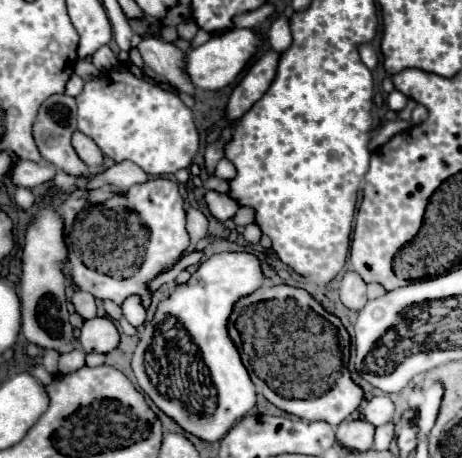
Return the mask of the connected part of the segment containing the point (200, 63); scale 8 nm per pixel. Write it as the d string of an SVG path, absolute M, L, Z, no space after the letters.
M233 28L229 32L213 36L203 46L191 50L189 56L187 56L187 74L191 76L191 80L197 88L203 88L203 90L225 88L231 82L235 82L235 78L241 74L241 70L247 66L247 62L255 56L259 46L261 46L259 30Z

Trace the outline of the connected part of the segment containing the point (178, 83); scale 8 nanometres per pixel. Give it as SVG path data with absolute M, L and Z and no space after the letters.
M159 38L141 40L139 52L145 60L145 66L151 68L157 76L165 78L171 86L179 88L181 92L195 96L193 86L189 86L189 78L181 74L181 58L185 58L187 52L177 48L173 42L163 42Z

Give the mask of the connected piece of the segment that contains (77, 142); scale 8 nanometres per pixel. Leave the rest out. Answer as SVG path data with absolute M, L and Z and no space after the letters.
M79 130L73 132L73 140L71 140L77 156L89 166L89 168L99 168L103 164L103 154L99 150L99 146L85 134L81 134Z

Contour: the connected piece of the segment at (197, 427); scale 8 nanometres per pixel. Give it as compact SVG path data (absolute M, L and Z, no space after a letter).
M215 254L201 262L189 284L159 304L153 322L139 336L131 366L141 390L163 414L203 442L219 442L255 406L255 386L227 336L227 318L241 296L269 282L257 254Z

